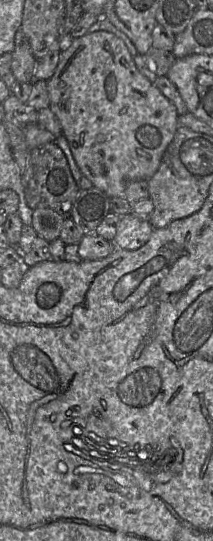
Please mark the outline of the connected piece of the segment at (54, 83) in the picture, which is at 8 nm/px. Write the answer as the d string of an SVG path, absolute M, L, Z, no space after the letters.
M98 30L88 32L81 37L71 39L70 36L62 36L60 38L61 53L60 60L52 77L47 80L49 94L49 108L55 114L60 122L62 134L66 137L72 155L77 163L81 173L86 176L94 187L103 191L109 198L124 197L125 190L130 181L139 179L149 180L159 168L163 154L174 138L178 128L178 113L174 104L155 86L154 82L150 81L137 68L134 58L130 54L125 42L115 34Z

